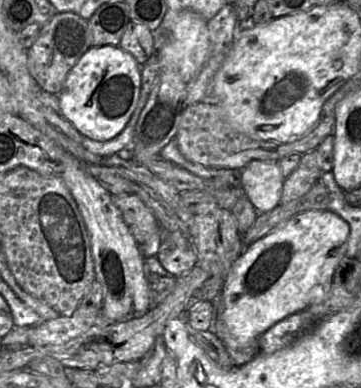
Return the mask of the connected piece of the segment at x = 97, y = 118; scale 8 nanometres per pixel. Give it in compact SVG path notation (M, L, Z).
M118 45L90 47L67 74L58 94L64 116L83 136L96 141L115 137L126 126L138 101L141 66Z

